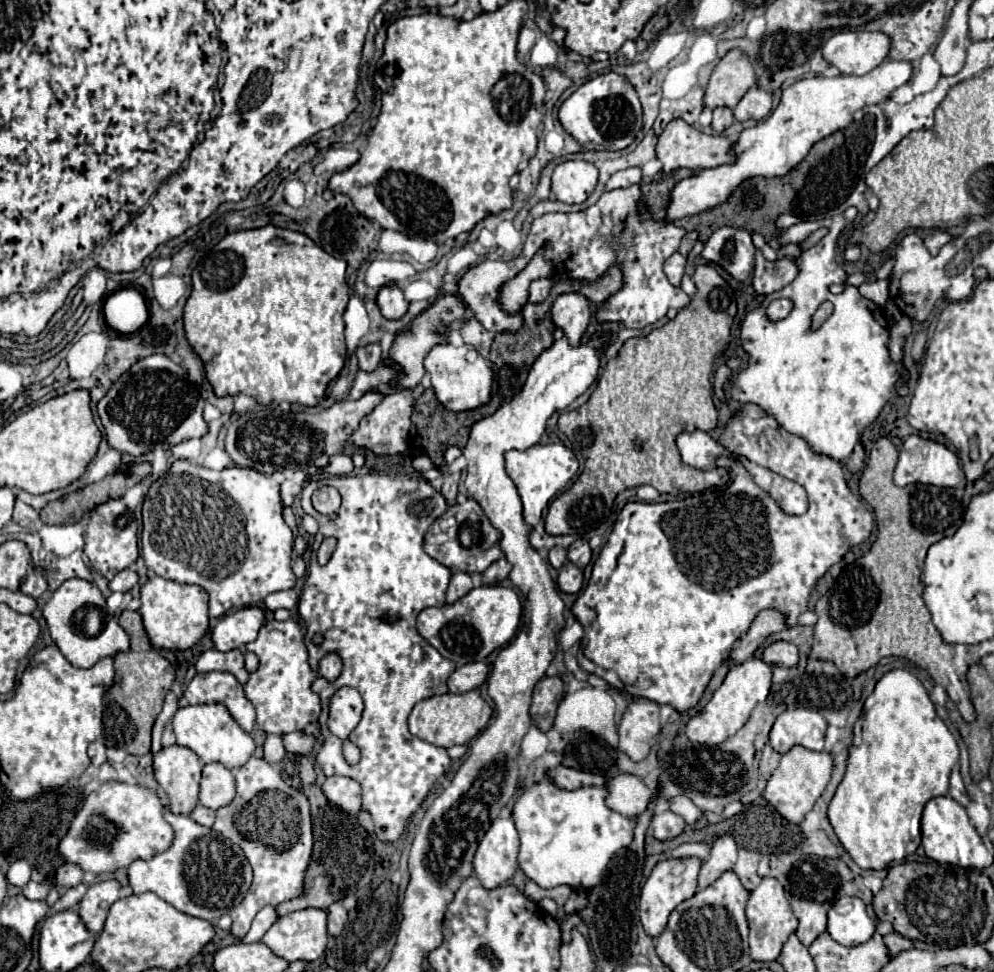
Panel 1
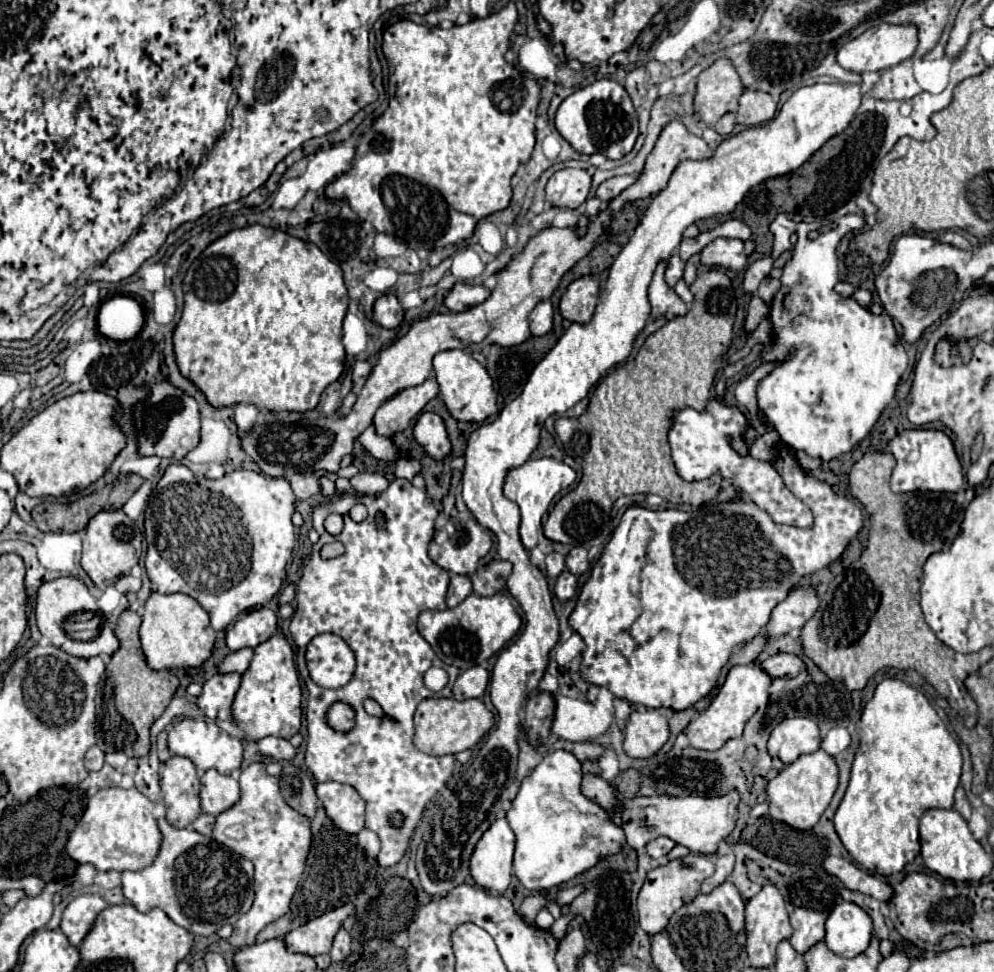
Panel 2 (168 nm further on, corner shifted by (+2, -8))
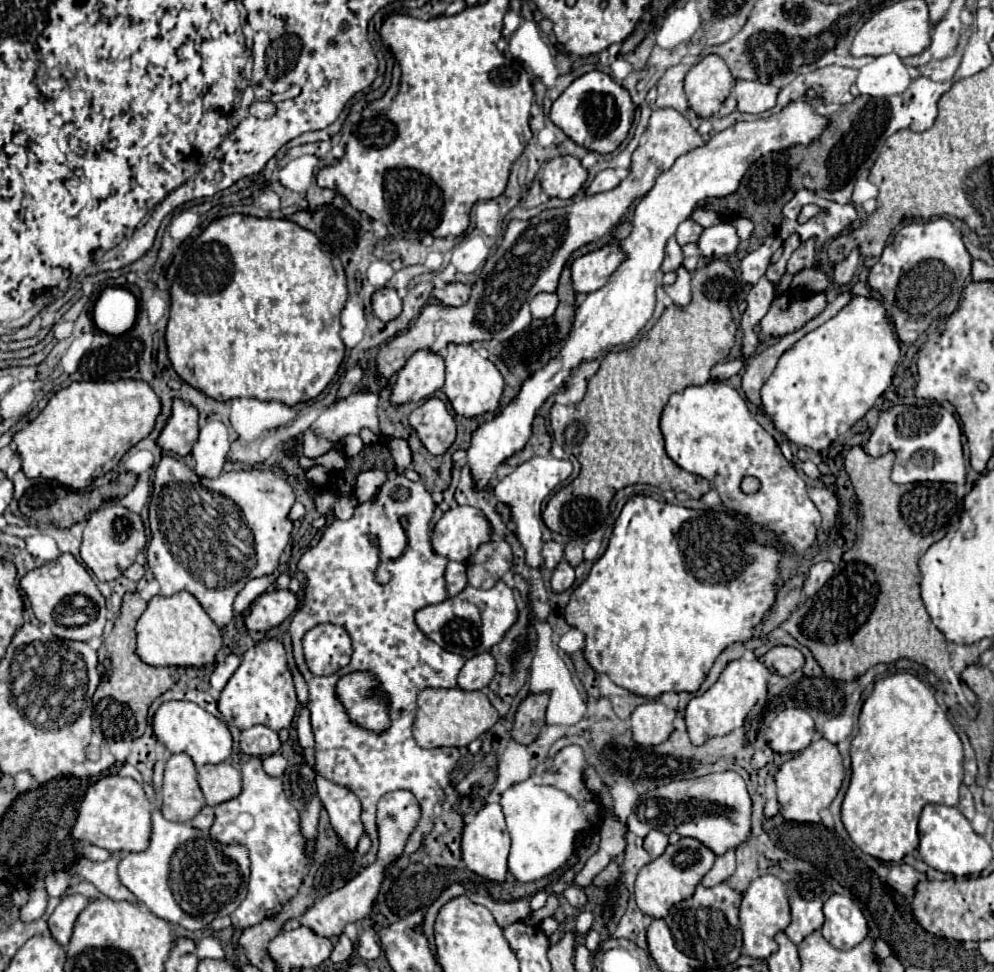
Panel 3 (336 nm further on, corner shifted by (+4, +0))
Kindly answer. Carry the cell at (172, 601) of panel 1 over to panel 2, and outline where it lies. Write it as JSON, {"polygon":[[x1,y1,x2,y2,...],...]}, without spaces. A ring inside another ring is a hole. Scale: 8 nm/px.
{"polygon":[[153,592,145,604,141,624,141,646,147,666,151,670,197,668,209,660,215,644,215,630,209,624,209,614,203,606,187,594,159,594]]}

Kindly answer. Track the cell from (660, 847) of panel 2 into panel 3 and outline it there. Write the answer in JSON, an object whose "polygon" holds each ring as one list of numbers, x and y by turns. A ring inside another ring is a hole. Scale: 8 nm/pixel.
{"polygon":[[651,830,645,838,645,850,651,854,651,858,659,858,667,848,667,836,661,834,659,830]]}

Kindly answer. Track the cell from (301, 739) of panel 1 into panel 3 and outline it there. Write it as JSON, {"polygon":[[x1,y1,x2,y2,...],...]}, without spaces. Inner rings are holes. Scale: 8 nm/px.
{"polygon":[[253,726,241,732,241,752,247,756,271,756,279,752,281,740,279,734,269,730,267,726]]}

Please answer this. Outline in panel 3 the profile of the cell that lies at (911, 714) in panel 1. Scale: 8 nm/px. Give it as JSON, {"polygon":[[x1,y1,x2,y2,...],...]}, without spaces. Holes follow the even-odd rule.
{"polygon":[[893,674,875,682,871,696,865,700,859,716,859,734,851,742,851,782,843,798,843,826,865,854,883,862,901,862,919,846,917,822,925,804,957,806,959,786,963,782,963,746,935,702,931,690,913,674]]}

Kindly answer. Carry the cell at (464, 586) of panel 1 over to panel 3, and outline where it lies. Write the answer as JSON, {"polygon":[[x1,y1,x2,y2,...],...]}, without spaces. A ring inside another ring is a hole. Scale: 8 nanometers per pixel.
{"polygon":[[449,562,445,570,445,580,447,580,447,594,455,596,467,586,467,576,465,576,465,564,461,562]]}

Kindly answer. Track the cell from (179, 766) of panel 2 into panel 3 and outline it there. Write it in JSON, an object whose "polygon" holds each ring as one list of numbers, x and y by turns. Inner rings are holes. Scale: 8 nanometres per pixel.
{"polygon":[[173,754,165,764,165,780,163,780,163,816,173,822,189,822,197,810,205,806,205,798,197,784,195,764,187,754]]}

